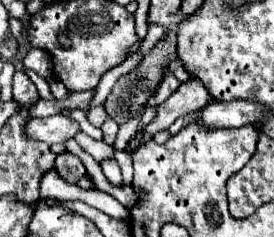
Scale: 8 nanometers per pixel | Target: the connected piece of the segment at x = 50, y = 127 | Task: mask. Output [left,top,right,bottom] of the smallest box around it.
[23,114,79,144]

